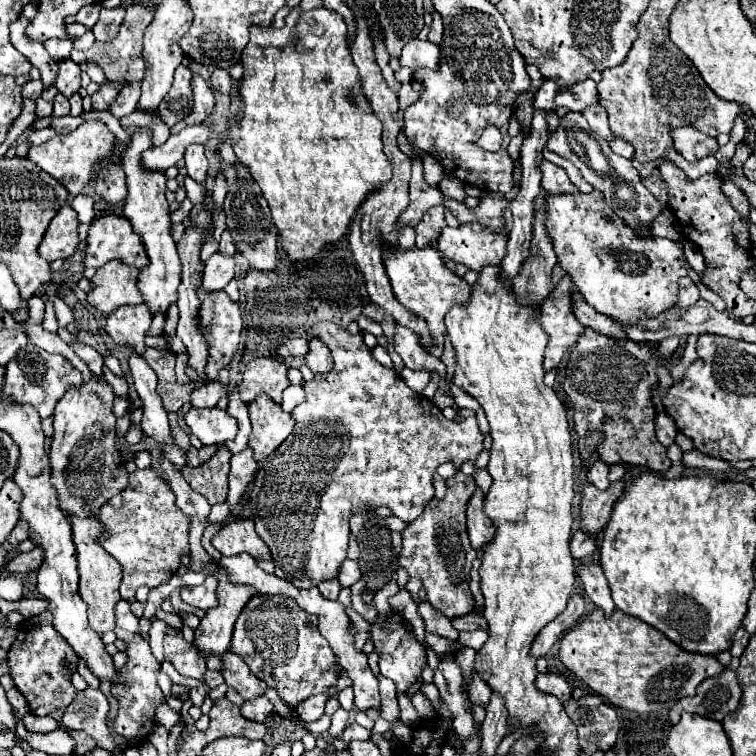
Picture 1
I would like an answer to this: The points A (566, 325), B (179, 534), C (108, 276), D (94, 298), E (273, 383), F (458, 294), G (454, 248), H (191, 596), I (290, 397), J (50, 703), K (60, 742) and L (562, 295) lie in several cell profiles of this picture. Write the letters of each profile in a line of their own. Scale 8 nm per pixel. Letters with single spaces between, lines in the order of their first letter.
A L
B
C D
E
F
G
H
I
J
K

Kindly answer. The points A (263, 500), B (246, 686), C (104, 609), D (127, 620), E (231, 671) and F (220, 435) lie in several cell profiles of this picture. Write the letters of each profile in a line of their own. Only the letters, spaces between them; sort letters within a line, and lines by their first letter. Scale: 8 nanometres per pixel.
A
B E
C
D
F

